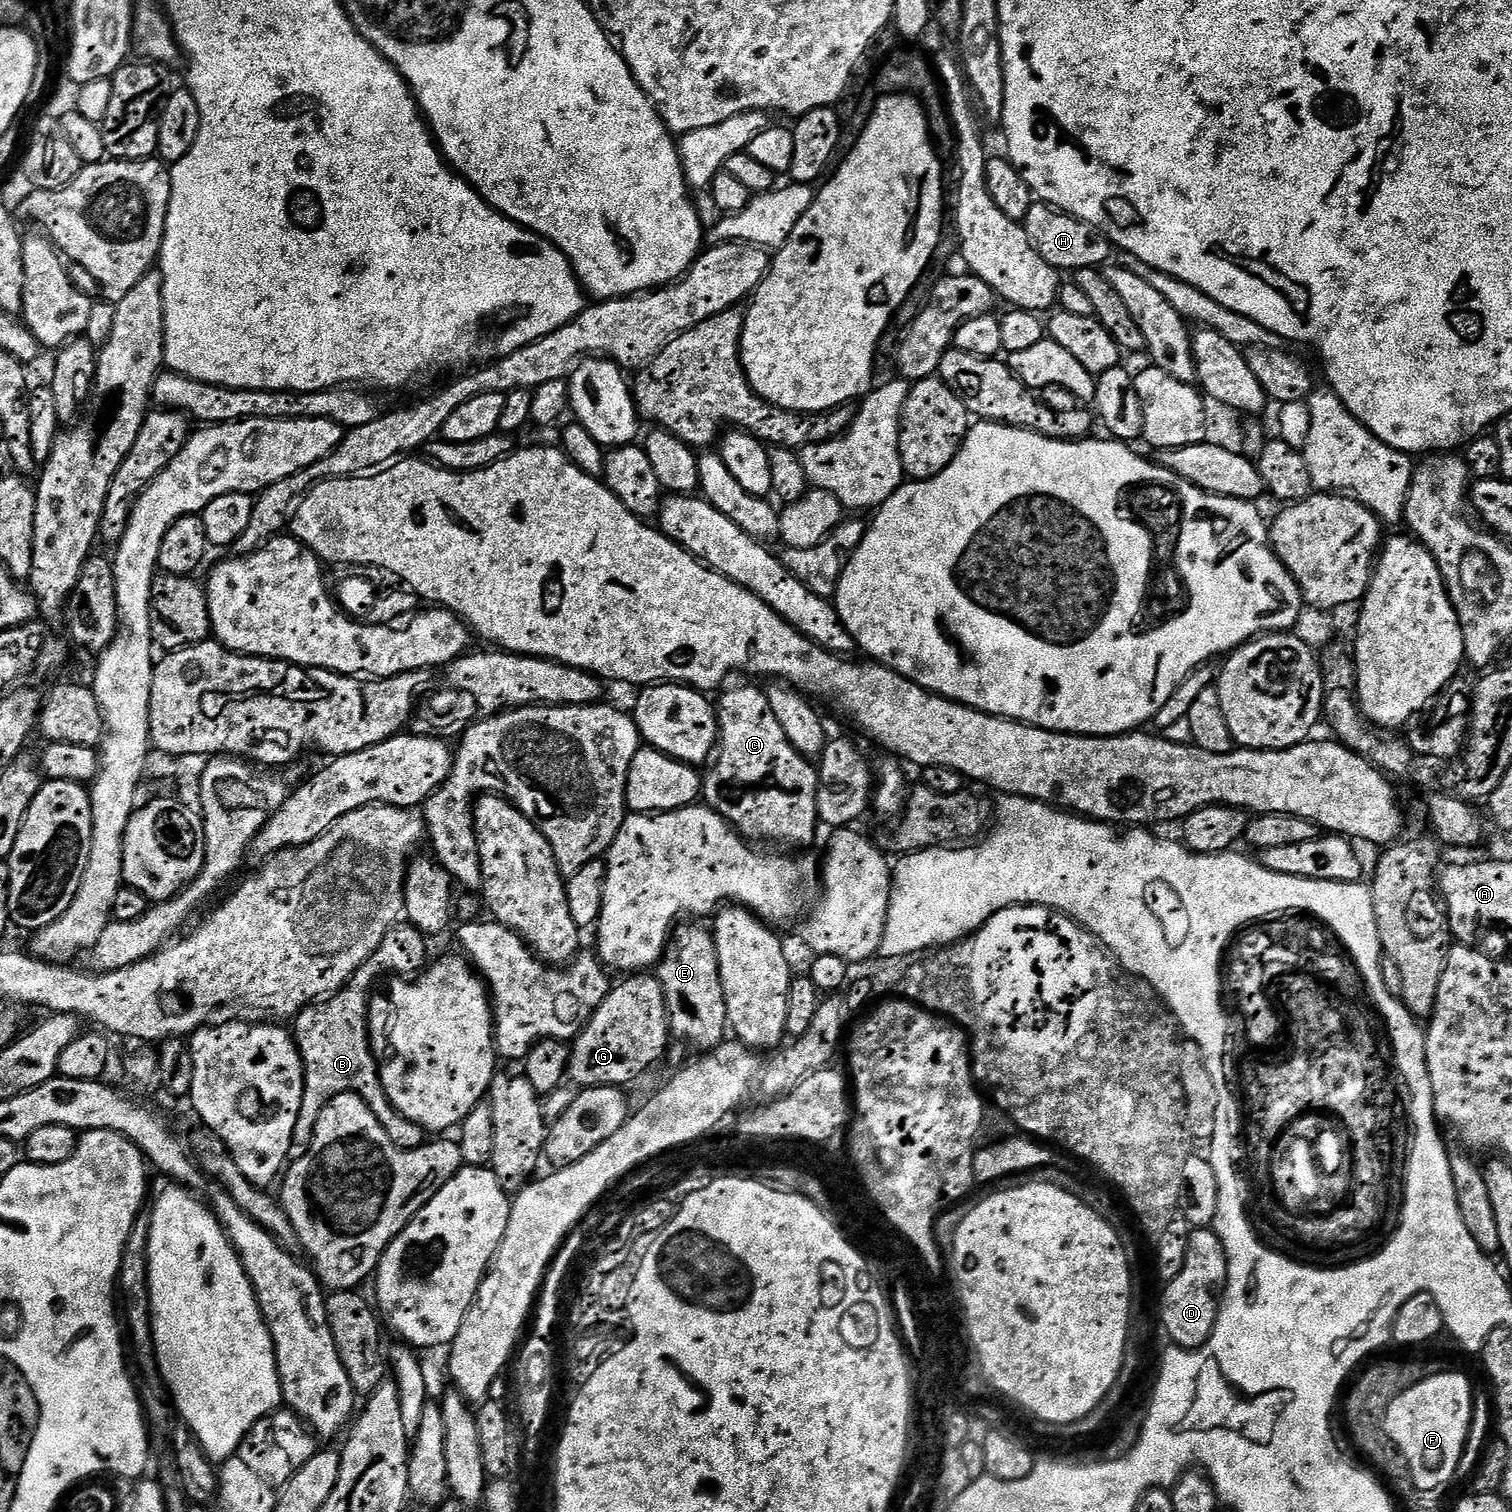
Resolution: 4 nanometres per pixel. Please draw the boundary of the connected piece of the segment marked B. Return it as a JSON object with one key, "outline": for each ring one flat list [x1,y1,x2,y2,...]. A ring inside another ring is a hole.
{"outline":[[407,922,397,923,382,938,382,944,348,983,332,996,307,1004,294,1017,294,1039,300,1049,300,1057,304,1063,304,1101,298,1114,298,1122,294,1126,294,1138,290,1142,289,1161,302,1158,310,1150,310,1142,314,1134,314,1126,318,1122,318,1114,330,1101,343,1092,357,1092,374,1110,378,1122,390,1134,390,1142,399,1148,419,1148,425,1143,426,1133,414,1122,397,1112,395,1106,388,1101,388,1095,380,1081,380,1070,376,1067,376,1058,372,1055,372,1045,368,1038,368,1004,372,1001,376,979,387,972,396,972,397,977,412,978,429,963,428,944,425,933]]}

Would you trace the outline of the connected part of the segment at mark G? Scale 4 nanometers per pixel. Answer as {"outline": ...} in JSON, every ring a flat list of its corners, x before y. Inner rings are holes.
{"outline":[[632,974,612,991,594,1010,588,1025,571,1041,572,1057,568,1076,584,1088,601,1086,628,1086,651,1064,660,1060,664,1047,670,1041,666,998,659,979,652,974]]}

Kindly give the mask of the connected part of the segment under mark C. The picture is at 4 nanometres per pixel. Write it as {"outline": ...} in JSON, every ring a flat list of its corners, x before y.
{"outline":[[732,688,718,700,718,755,702,776,702,800,733,825,749,842,777,840,780,844,808,844,816,836,816,791,820,773,809,757,794,748,778,722,765,693,756,688]]}

